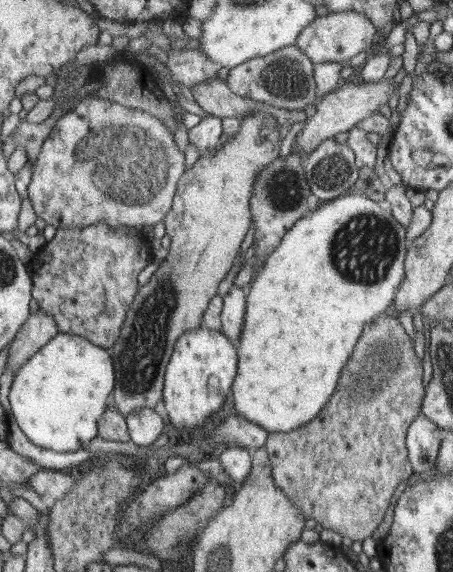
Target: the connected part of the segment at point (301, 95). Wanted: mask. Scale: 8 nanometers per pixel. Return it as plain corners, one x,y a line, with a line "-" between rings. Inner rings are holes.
295,45
281,48
267,54
264,58
259,57
257,66
253,66
253,59
243,62
240,66
230,70
227,82
235,94
255,98
255,101
267,100
267,87
269,87
269,104
280,108
287,108
285,96
289,100
303,100
303,102
309,100
311,104
315,100
316,82
314,80
313,63
305,54
301,54
301,50
-
267,56
275,58
275,60
269,60
269,68
267,68
-
245,80
247,80
247,86
245,86
-
249,82
253,82
253,84
249,84

